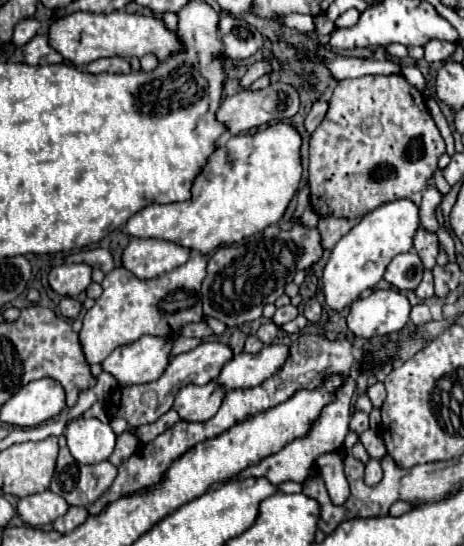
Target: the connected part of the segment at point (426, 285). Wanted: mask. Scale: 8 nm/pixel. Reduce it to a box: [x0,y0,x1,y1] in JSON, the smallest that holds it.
[415,270,433,298]

